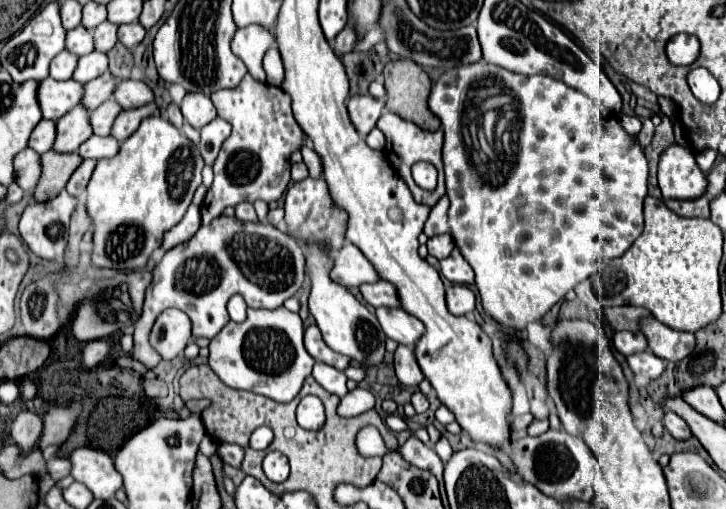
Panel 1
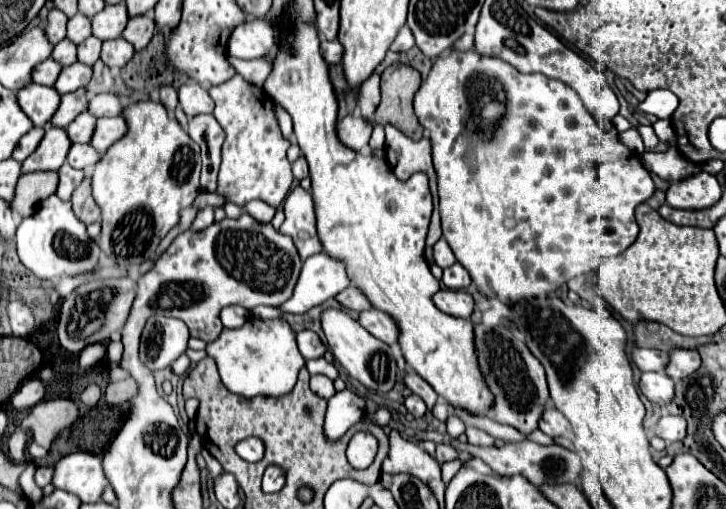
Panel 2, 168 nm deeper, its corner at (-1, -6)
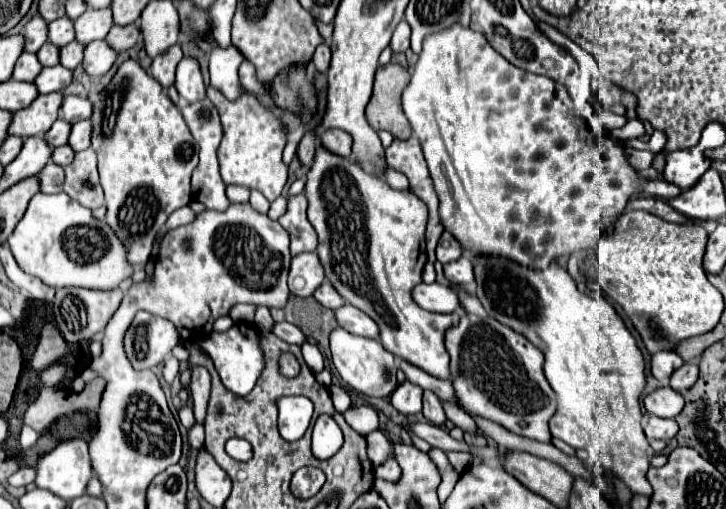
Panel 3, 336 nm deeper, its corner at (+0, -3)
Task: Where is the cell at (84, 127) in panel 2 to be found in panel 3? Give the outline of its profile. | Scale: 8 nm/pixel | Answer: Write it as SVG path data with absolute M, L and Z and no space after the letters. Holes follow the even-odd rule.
M58 119L52 125L52 129L44 135L44 139L48 139L48 143L52 143L52 147L60 147L60 145L68 143L70 131L72 131L72 125L68 121L64 121L64 119Z

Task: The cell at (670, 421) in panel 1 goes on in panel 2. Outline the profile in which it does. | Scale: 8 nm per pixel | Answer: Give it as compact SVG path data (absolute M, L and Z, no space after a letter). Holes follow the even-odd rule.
M663 416L659 418L659 422L655 424L655 436L663 438L667 444L671 442L677 442L677 440L683 440L685 438L685 418L681 416Z

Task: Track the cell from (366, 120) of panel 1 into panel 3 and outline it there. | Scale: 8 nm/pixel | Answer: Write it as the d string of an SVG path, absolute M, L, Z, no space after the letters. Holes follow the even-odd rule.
M326 129L320 139L322 139L322 143L328 151L332 151L336 155L342 155L342 157L350 157L350 153L352 153L352 135L348 135L346 131Z

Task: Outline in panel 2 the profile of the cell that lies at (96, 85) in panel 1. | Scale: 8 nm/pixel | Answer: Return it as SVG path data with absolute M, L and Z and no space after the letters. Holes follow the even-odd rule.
M83 88L75 90L75 92L69 92L69 94L63 94L61 96L61 106L57 108L57 114L53 114L49 124L57 126L57 128L67 128L69 122L87 108L85 102L87 102L87 96L85 96Z

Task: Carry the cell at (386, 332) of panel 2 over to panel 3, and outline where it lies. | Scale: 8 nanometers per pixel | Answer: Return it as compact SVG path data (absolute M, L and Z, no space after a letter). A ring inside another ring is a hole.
M344 305L344 307L336 309L336 319L338 319L340 327L344 327L346 331L350 331L354 335L380 339L380 329L378 329L376 321L372 321L372 317L368 317L364 311L360 311L354 305Z

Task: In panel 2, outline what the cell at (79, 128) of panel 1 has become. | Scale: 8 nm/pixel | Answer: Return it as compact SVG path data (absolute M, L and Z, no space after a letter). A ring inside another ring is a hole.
M47 126L41 146L37 146L37 150L29 158L23 160L21 174L59 170L67 158L69 148L71 148L71 142L69 142L65 130L55 128L55 126Z

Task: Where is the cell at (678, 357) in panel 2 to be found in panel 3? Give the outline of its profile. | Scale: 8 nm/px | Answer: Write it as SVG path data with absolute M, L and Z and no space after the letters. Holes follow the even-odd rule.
M684 363L680 369L676 369L670 377L670 387L676 391L688 389L692 387L692 383L696 383L698 379L698 365L696 363Z

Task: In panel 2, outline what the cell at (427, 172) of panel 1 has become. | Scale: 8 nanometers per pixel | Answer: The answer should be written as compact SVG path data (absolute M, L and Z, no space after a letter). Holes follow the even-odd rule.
M293 2L287 6L287 12L293 20L293 34L289 42L293 42L293 54L279 52L273 62L273 70L265 80L263 90L277 100L293 118L293 130L297 144L301 146L309 170L311 170L311 196L315 202L315 218L317 218L317 234L323 244L325 254L345 262L349 280L355 288L359 288L365 298L369 298L375 310L389 314L399 326L399 346L405 362L413 372L417 372L423 380L427 380L433 390L447 400L449 406L465 408L473 414L485 414L493 406L493 394L483 382L483 374L479 372L475 344L473 344L473 324L463 318L453 318L443 314L431 302L431 296L439 290L439 282L433 278L429 264L423 256L425 236L431 220L431 194L427 186L425 174L413 174L407 182L397 180L393 170L385 160L373 158L371 154L359 154L349 150L337 140L335 124L337 124L337 98L329 80L327 64L319 52L319 36L315 26L303 24L297 20Z

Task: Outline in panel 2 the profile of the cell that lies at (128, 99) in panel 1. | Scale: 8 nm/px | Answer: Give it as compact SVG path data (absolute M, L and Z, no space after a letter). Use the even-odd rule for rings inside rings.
M97 94L89 100L87 104L87 112L101 118L101 116L121 116L121 108L123 104L119 102L119 98L115 94Z

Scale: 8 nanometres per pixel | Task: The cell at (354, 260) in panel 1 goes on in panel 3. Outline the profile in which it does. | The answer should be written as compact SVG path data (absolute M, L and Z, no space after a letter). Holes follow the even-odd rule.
M300 253L292 257L290 267L290 293L298 297L312 297L324 283L324 267L316 253Z

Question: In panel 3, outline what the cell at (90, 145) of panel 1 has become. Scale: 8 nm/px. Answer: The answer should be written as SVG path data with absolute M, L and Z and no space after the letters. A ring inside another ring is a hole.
M70 145L56 147L56 149L54 149L54 153L52 153L52 161L54 161L54 163L58 163L58 165L62 165L62 167L66 167L66 165L70 165L70 163L72 163L74 155L76 155L76 151L74 151Z

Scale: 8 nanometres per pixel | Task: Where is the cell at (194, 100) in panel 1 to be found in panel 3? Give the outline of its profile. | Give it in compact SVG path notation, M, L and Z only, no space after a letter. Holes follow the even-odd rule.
M184 57L178 63L174 85L180 93L180 97L184 97L188 103L196 103L196 101L202 101L206 97L206 85L202 81L198 61L192 57Z

